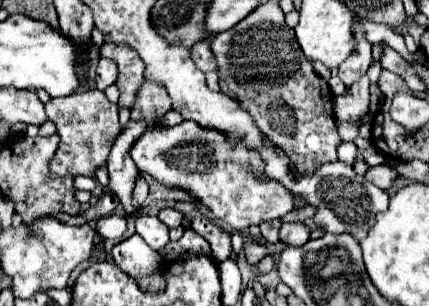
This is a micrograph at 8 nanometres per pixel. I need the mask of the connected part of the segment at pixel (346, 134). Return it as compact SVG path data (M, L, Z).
M337 121L337 131L343 141L353 141L359 135L359 125L357 123L341 123Z

